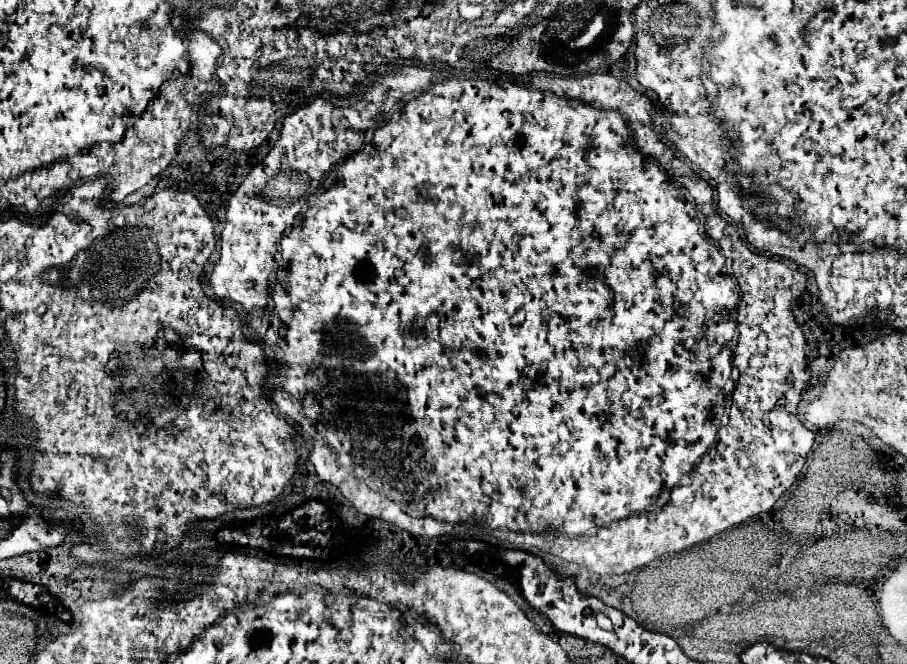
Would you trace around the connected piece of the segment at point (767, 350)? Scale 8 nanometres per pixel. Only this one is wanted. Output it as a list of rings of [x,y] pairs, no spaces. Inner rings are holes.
[[[402,66],[396,68],[395,71],[377,76],[376,82],[364,86],[362,98],[354,100],[350,106],[334,106],[328,98],[316,98],[308,106],[302,106],[300,110],[290,114],[284,120],[284,132],[280,130],[280,138],[274,144],[274,148],[268,152],[268,156],[258,166],[252,168],[252,172],[246,176],[246,180],[240,184],[240,188],[230,198],[230,206],[228,206],[228,212],[226,212],[226,226],[222,230],[222,236],[220,236],[220,246],[222,246],[220,260],[214,266],[214,272],[210,276],[210,286],[212,286],[212,290],[218,298],[230,298],[244,308],[248,330],[262,344],[268,362],[272,364],[272,370],[276,374],[276,382],[272,382],[266,388],[266,392],[268,394],[286,394],[290,400],[294,400],[296,412],[292,412],[292,422],[294,422],[298,434],[302,438],[310,440],[310,444],[312,444],[310,446],[312,452],[310,452],[308,460],[314,464],[318,478],[334,484],[354,504],[354,508],[358,512],[362,512],[366,516],[374,516],[374,518],[384,518],[384,520],[390,520],[390,522],[396,522],[396,524],[400,522],[400,514],[408,514],[412,518],[434,518],[434,520],[448,522],[448,524],[454,524],[454,526],[456,524],[468,524],[470,528],[476,526],[476,528],[484,528],[484,530],[506,528],[506,530],[512,530],[512,532],[528,532],[528,534],[578,534],[578,538],[586,538],[586,546],[590,546],[590,550],[546,550],[546,552],[550,552],[554,556],[560,556],[566,562],[576,562],[580,566],[586,566],[588,570],[592,570],[596,574],[632,572],[636,568],[646,566],[648,562],[652,562],[654,558],[658,558],[666,552],[678,552],[678,550],[690,548],[694,544],[706,542],[714,534],[725,531],[726,528],[730,528],[734,524],[740,524],[742,520],[746,520],[750,516],[756,516],[760,512],[770,510],[776,504],[776,500],[784,494],[784,490],[788,490],[794,484],[796,476],[800,474],[800,470],[806,462],[806,456],[812,448],[812,442],[814,442],[814,434],[810,430],[806,430],[796,416],[802,386],[810,380],[810,370],[808,370],[808,362],[806,362],[806,340],[804,340],[804,334],[802,334],[800,326],[794,320],[792,310],[790,310],[792,300],[800,298],[800,294],[806,288],[806,278],[808,278],[806,272],[802,272],[798,268],[794,270],[786,262],[774,260],[772,256],[758,254],[758,252],[754,254],[754,250],[750,250],[744,244],[744,240],[738,234],[738,226],[729,224],[718,216],[714,207],[714,198],[712,198],[712,186],[698,178],[682,160],[676,158],[676,155],[673,156],[673,151],[669,146],[666,146],[660,138],[656,137],[650,118],[646,118],[652,115],[652,109],[655,108],[653,103],[646,94],[640,94],[640,92],[632,90],[628,86],[628,82],[616,80],[614,76],[608,73],[596,72],[583,76],[583,78],[559,79],[548,75],[536,78],[535,73],[531,73],[529,75],[508,74],[508,82],[501,79],[496,80],[496,82],[488,82],[488,80],[482,79],[460,80],[448,78],[436,80],[436,82],[430,84],[422,81],[420,69],[416,66]],[[622,116],[628,120],[634,134],[632,134],[632,130],[628,128],[628,124],[624,122]],[[260,200],[264,200],[264,202],[270,200],[270,222],[274,222],[274,226],[278,226],[278,230],[282,230],[282,226],[286,226],[286,238],[282,238],[282,242],[280,242],[278,236],[270,236],[270,222],[262,222],[262,218],[266,218],[266,210],[262,210],[264,206],[260,206]],[[276,250],[278,250],[278,270],[274,270]],[[730,394],[732,394],[732,408],[728,412],[730,422],[728,422],[728,426],[720,427],[720,418],[724,414],[724,400],[730,398]]]

